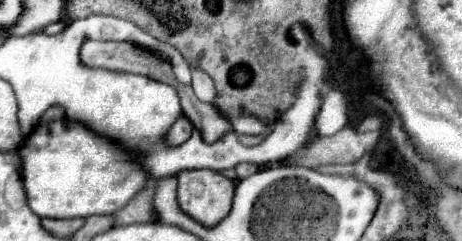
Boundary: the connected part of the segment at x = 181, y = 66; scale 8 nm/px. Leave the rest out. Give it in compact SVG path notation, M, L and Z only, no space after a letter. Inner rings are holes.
M173 49L173 59L171 59L171 65L173 65L173 73L177 77L179 83L185 83L189 85L189 63L181 57L181 53L177 49Z

